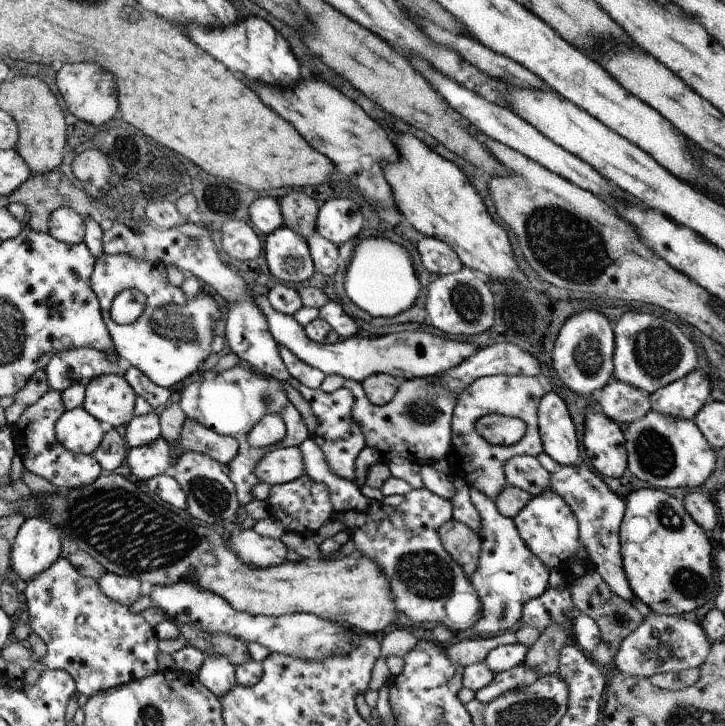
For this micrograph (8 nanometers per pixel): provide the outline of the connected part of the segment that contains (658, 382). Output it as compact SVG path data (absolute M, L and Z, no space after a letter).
M626 312L613 328L613 377L650 395L698 368L694 343L674 322L643 312Z

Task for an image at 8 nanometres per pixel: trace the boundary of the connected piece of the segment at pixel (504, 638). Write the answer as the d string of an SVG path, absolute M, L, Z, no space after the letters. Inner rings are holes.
M504 632L494 637L471 637L468 639L457 638L456 641L447 645L446 654L450 662L460 662L462 666L476 664L485 660L491 650L502 645L516 644L521 641L514 632Z

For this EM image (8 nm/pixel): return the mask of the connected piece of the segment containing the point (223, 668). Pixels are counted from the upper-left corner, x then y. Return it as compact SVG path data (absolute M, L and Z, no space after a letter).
M205 656L204 664L196 676L219 699L232 692L232 688L237 685L235 666L226 656Z

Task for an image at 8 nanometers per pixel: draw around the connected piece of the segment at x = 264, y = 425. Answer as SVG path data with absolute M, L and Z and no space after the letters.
M271 411L254 426L250 435L250 444L254 447L276 448L286 437L285 414Z

